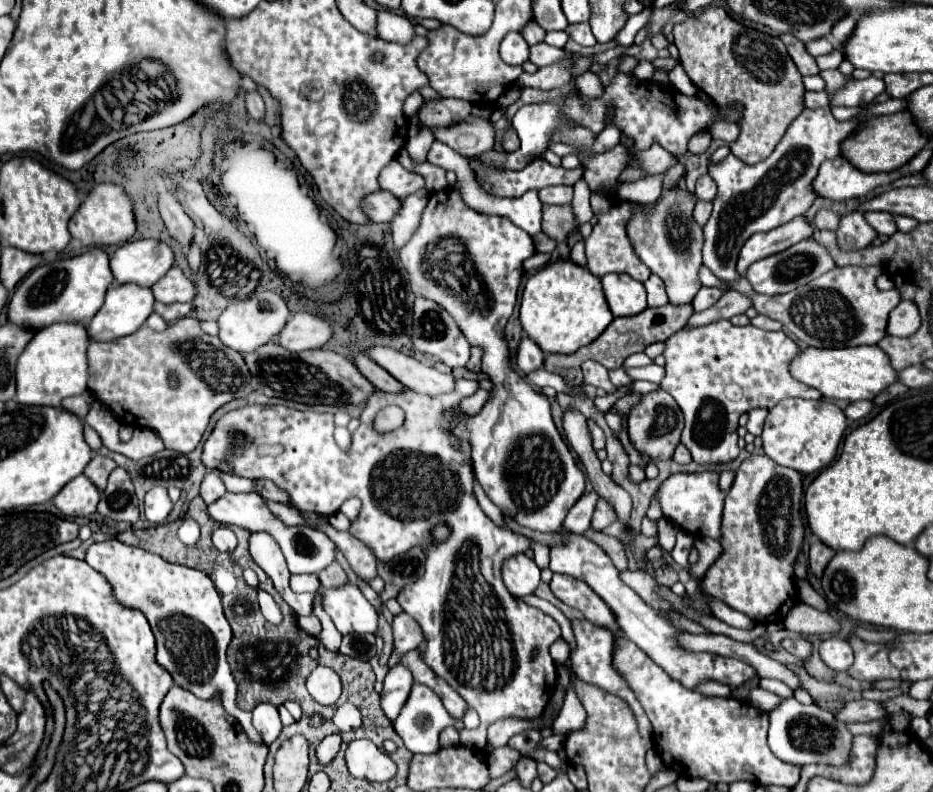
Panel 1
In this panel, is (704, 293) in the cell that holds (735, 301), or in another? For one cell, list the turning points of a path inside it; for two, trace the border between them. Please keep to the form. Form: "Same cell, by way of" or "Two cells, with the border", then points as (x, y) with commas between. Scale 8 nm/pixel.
Two cells, with the border (694, 312), (702, 312), (707, 308), (712, 308), (719, 301), (719, 298), (724, 293)

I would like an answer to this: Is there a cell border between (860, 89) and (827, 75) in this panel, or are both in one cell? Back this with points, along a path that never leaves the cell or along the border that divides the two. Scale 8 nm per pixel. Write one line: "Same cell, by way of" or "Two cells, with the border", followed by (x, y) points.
Two cells, with the border (831, 96), (834, 93), (839, 92), (840, 89), (843, 89), (844, 85), (847, 84), (847, 82), (850, 80), (850, 77)

